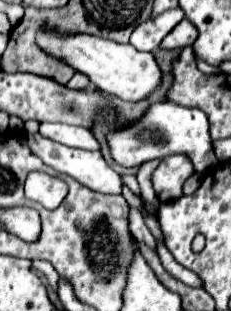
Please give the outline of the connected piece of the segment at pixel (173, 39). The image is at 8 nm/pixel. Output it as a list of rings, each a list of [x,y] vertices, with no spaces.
[[[182,20],[164,40],[160,48],[186,48],[192,46],[194,40],[198,38],[198,30],[194,28],[194,24],[190,20]]]

